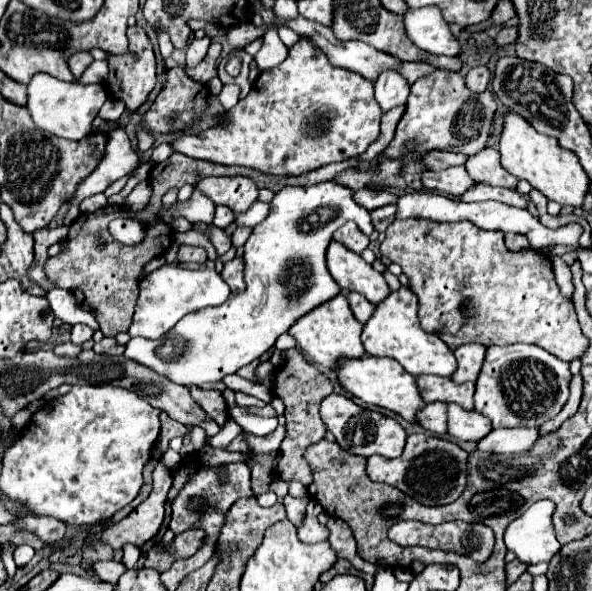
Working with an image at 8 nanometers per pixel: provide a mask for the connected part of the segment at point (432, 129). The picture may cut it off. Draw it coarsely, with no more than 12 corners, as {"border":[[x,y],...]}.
{"border":[[463,74],[413,84],[377,168],[335,184],[407,190],[403,164],[431,150],[481,152],[497,102]]}

